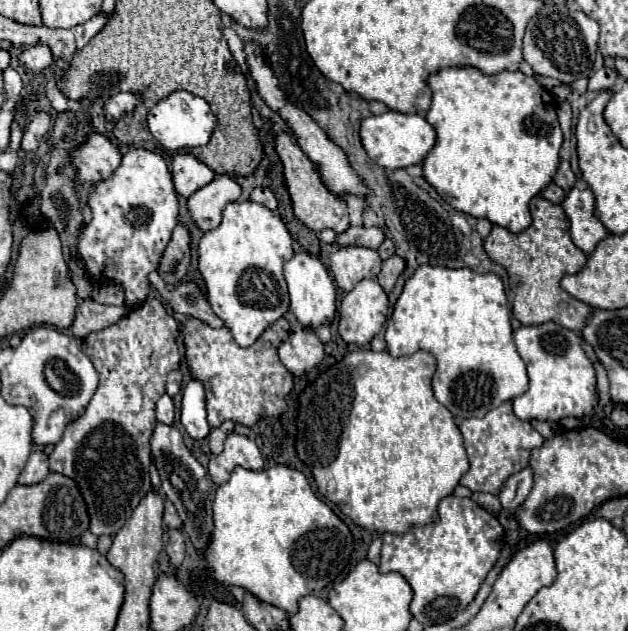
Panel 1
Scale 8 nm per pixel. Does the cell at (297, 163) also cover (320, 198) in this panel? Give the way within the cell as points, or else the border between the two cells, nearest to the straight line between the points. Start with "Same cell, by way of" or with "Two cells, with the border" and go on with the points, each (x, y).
Same cell, by way of (307, 182)

